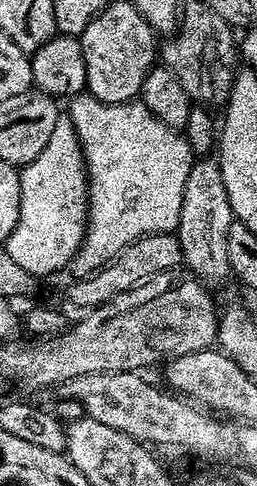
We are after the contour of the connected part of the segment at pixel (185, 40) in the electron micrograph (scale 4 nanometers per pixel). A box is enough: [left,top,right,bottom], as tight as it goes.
[159,19,235,106]

